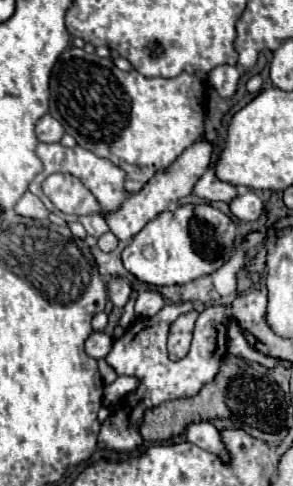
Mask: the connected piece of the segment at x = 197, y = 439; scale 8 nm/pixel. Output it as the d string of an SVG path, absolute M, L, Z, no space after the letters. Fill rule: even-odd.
M203 421L203 423L193 423L187 427L187 441L217 455L221 459L223 465L229 465L231 457L229 457L229 451L225 449L225 443L221 441L221 433L219 429L215 429L213 423L209 421Z

